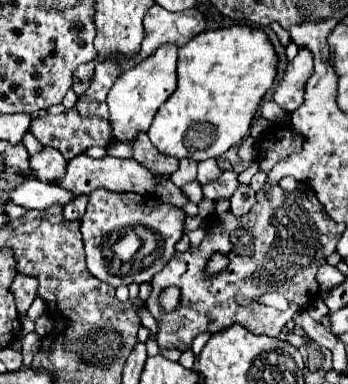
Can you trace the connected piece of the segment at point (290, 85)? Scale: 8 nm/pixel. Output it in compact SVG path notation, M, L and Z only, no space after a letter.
M301 48L297 58L287 66L273 100L287 112L293 112L303 102L303 86L313 72L313 56L309 50Z

